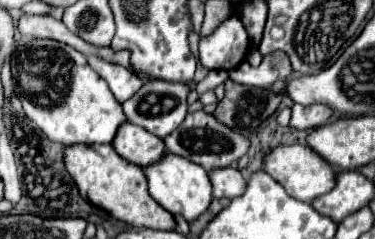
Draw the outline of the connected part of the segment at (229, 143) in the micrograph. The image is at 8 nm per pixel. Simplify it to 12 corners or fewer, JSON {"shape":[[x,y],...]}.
{"shape":[[188,113],[164,137],[170,153],[208,173],[250,147],[212,113]]}

